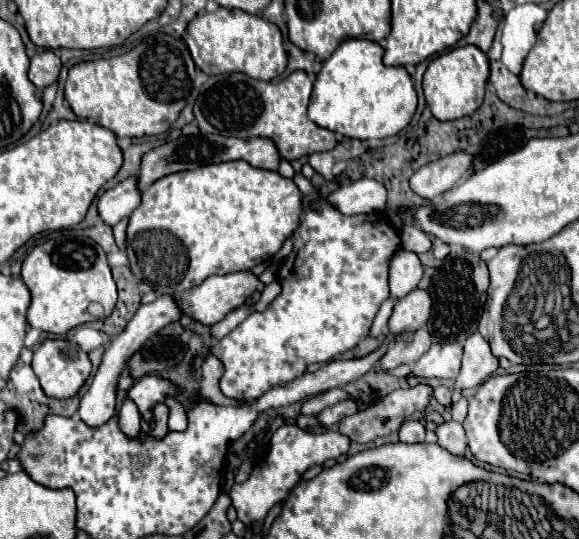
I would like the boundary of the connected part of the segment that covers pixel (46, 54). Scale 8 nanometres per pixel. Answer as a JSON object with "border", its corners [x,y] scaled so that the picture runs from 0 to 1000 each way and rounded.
{"border":[[[66,95],[52,109],[52,150],[66,161],[76,165],[90,158],[100,147],[104,135],[104,106],[93,95]]]}

